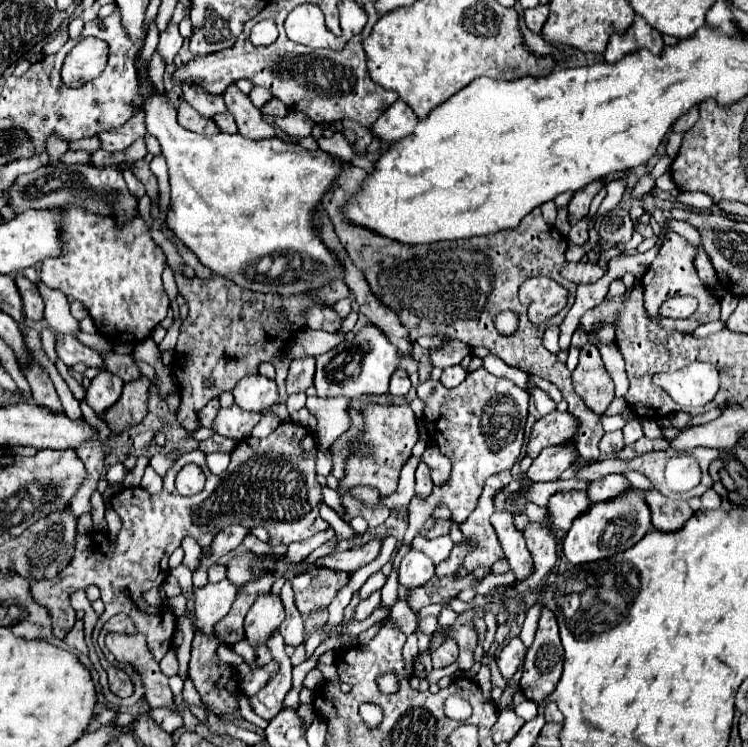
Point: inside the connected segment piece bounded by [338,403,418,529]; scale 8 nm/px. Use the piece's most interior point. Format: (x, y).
(390, 431)

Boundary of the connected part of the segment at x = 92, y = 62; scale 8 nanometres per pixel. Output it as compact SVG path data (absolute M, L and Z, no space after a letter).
M86 37L82 39L66 57L62 67L62 81L68 87L82 85L90 79L98 77L98 71L106 67L106 59L110 55L110 47L106 47L106 41Z

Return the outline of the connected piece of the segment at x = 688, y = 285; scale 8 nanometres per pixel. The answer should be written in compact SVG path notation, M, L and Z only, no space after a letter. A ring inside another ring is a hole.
M666 231L664 235L664 243L654 259L654 263L650 265L650 269L644 273L642 277L642 287L644 287L644 307L646 307L646 313L656 319L658 325L666 327L666 329L678 329L682 333L690 333L694 331L698 325L702 323L710 323L710 321L716 321L720 317L720 299L700 281L698 273L696 273L696 267L694 267L694 257L696 257L696 249L684 239L680 237L678 233L674 231ZM672 295L692 295L698 299L698 309L694 315L690 315L688 319L662 319L658 317L658 309L660 305L666 301L666 297L672 297Z

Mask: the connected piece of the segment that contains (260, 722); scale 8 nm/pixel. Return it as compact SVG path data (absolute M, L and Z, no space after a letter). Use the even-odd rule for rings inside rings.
M240 693L239 699L239 708L241 715L247 721L255 724L262 729L265 729L269 722L255 714L249 704L249 697L246 696L244 693Z

